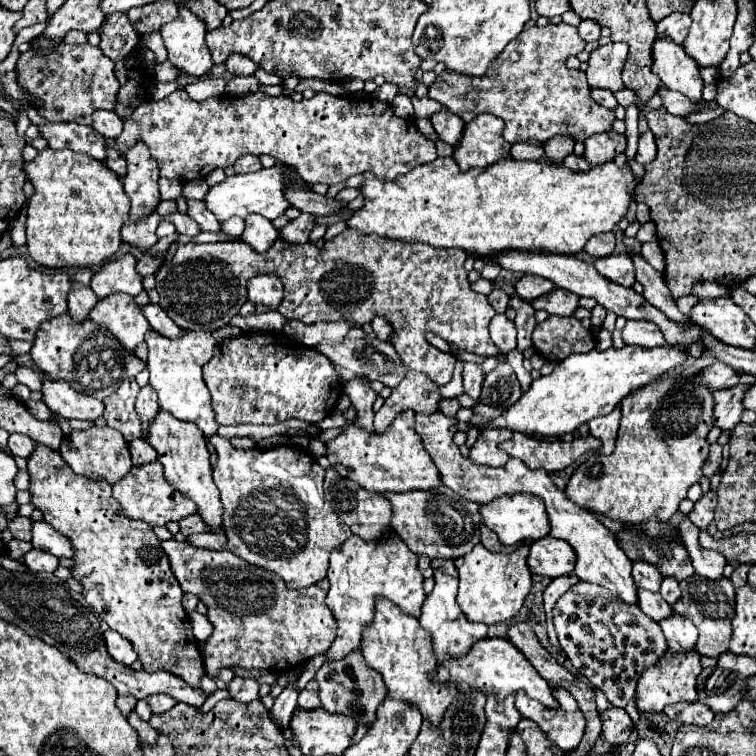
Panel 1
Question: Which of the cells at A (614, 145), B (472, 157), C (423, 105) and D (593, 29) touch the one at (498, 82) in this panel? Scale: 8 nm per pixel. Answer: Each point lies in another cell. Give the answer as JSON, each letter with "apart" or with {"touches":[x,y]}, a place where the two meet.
{"A":{"touches":[597,133]},"B":{"touches":[497,117]},"C":{"touches":[437,101]},"D":{"touches":[580,36]}}

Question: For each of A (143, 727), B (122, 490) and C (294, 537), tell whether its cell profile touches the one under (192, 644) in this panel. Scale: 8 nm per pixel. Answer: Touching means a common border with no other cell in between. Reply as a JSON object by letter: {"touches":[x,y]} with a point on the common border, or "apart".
{"A":"apart","B":{"touches":[122,509]},"C":"apart"}

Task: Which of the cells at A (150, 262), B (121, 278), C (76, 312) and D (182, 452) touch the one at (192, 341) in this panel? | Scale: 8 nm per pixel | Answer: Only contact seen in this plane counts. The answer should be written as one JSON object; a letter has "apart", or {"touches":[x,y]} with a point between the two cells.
{"A":"apart","B":"apart","C":"apart","D":{"touches":[185,421]}}

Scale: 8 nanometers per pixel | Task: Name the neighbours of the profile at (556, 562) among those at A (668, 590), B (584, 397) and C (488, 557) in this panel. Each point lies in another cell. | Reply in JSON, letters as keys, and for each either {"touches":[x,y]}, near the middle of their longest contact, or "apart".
{"A":"apart","B":"apart","C":{"touches":[526,561]}}

